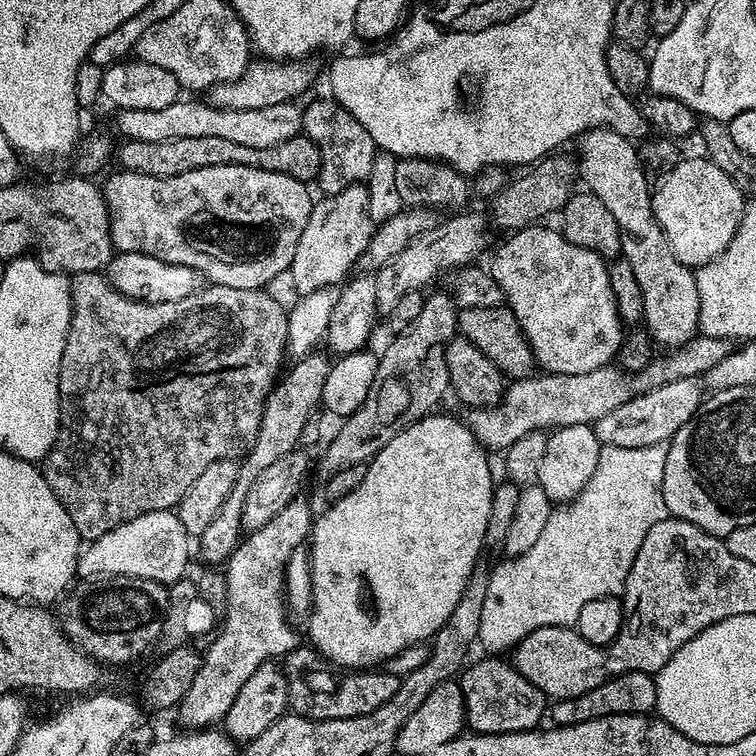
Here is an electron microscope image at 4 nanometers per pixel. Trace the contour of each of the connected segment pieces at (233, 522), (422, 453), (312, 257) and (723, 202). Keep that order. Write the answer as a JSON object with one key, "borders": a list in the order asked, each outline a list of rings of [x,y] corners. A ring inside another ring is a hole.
{"borders":[[[[311,352],[307,356],[299,357],[294,362],[295,365],[285,371],[279,382],[269,392],[268,400],[264,405],[259,434],[243,460],[237,465],[235,484],[220,507],[219,514],[211,520],[209,526],[198,538],[200,554],[204,561],[220,566],[229,559],[244,532],[242,524],[244,502],[256,476],[279,458],[299,447],[299,438],[304,424],[313,417],[316,404],[318,406],[321,403],[322,387],[325,386],[326,376],[331,368],[330,360],[318,353]]],[[[429,414],[403,427],[396,436],[391,437],[375,457],[366,464],[365,477],[355,481],[352,488],[341,500],[336,500],[324,513],[315,517],[311,535],[312,544],[312,613],[308,616],[308,636],[311,647],[325,661],[333,660],[346,670],[372,670],[384,666],[400,651],[416,643],[431,641],[440,627],[453,614],[458,600],[466,590],[467,579],[474,570],[475,563],[485,551],[489,539],[488,524],[494,504],[494,480],[488,460],[489,453],[471,432],[465,421],[450,416]]],[[[363,183],[351,184],[340,192],[317,199],[289,266],[299,295],[339,285],[367,248],[373,231],[374,223],[369,216],[369,194]]],[[[700,154],[693,160],[681,158],[672,170],[659,177],[657,184],[651,189],[653,216],[661,224],[678,262],[695,270],[718,258],[742,222],[745,193],[730,175]]]]}

